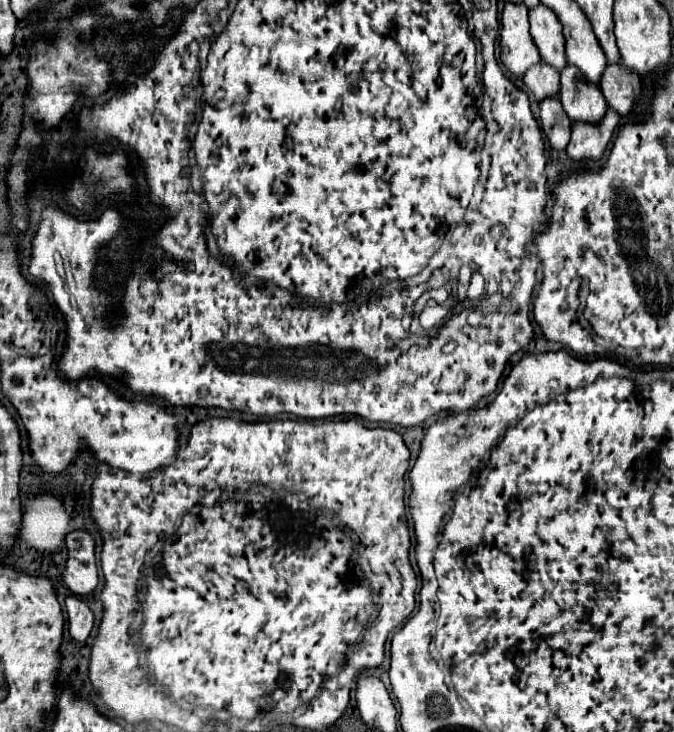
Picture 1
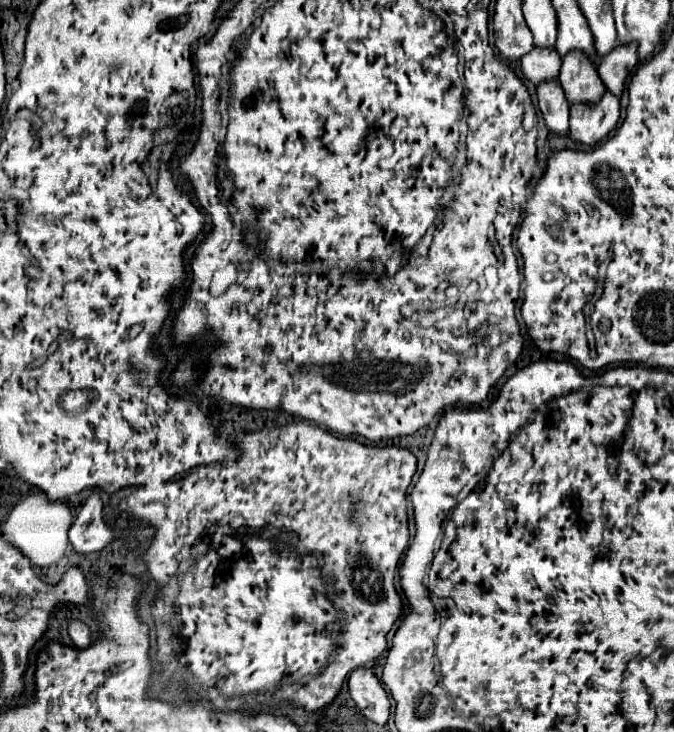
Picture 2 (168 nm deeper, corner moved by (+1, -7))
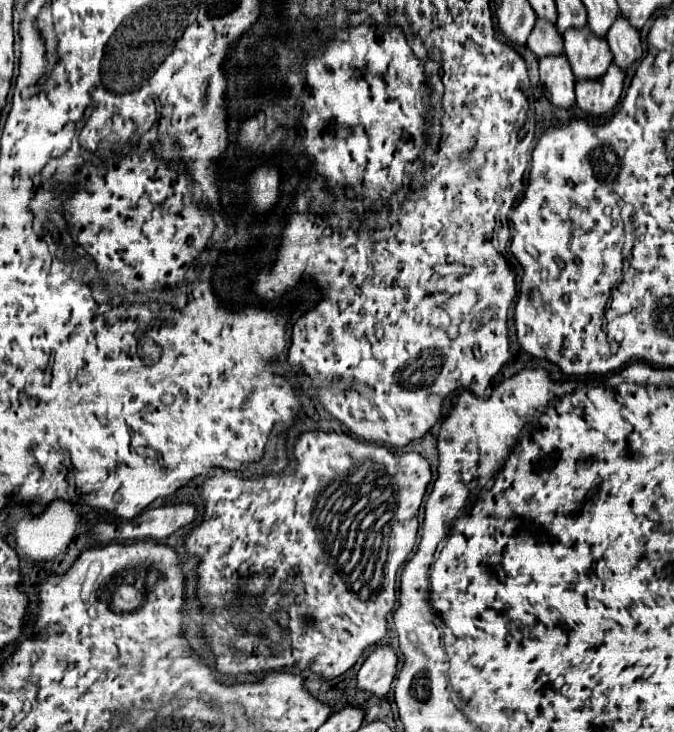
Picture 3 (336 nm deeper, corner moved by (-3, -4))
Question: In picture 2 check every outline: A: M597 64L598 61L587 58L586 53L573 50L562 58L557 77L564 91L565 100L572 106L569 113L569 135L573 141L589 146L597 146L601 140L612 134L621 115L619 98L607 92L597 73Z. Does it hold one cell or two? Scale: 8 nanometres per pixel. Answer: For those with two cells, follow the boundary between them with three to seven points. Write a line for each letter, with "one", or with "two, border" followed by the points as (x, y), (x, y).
A: two, border (606, 91), (593, 106), (576, 103), (572, 107)

